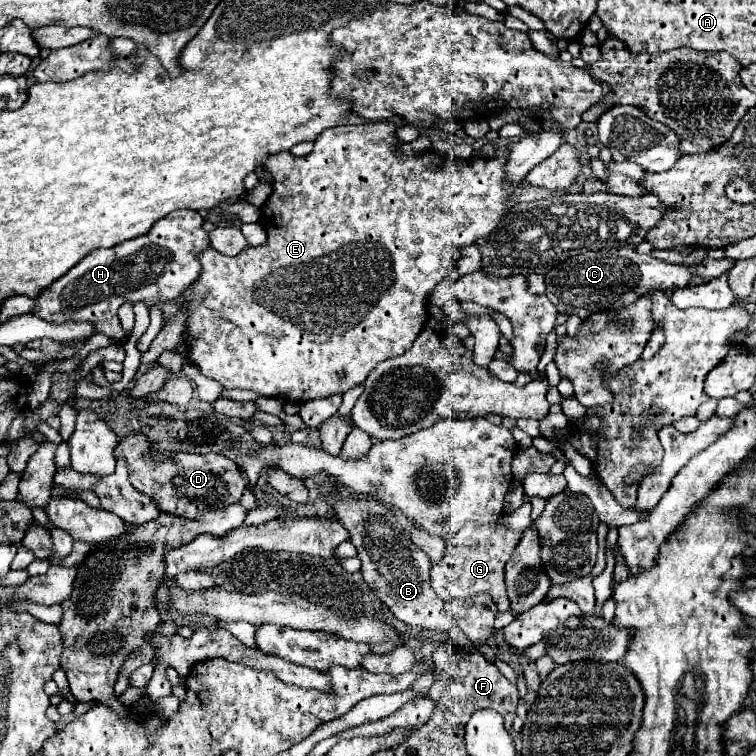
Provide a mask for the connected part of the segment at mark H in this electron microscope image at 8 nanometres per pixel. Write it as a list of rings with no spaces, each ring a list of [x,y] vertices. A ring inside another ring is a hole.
[[[174,211],[168,217],[156,221],[150,229],[150,233],[124,241],[110,249],[96,249],[88,257],[84,257],[76,267],[72,267],[66,275],[56,279],[50,287],[46,287],[34,301],[36,307],[32,309],[34,315],[38,315],[44,321],[52,321],[56,325],[68,323],[68,321],[88,321],[94,327],[94,333],[104,333],[114,341],[126,341],[132,333],[124,331],[118,319],[118,309],[124,303],[146,303],[148,309],[156,303],[170,301],[178,297],[196,277],[200,275],[200,263],[196,261],[198,253],[202,253],[206,247],[210,247],[208,233],[202,227],[202,217],[198,211]]]

